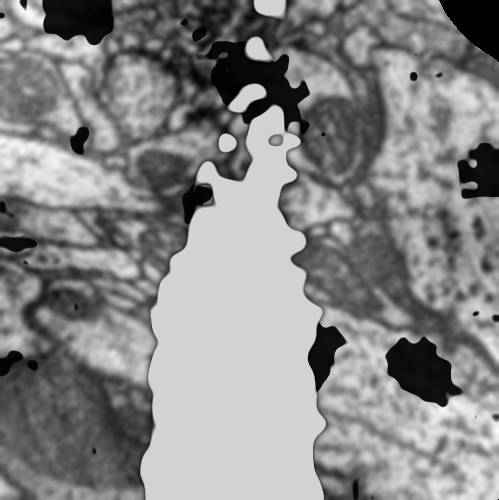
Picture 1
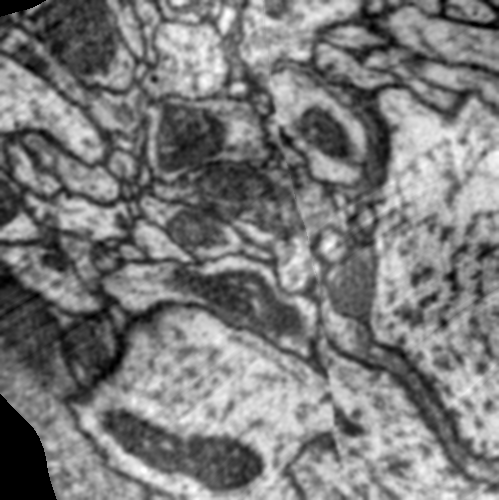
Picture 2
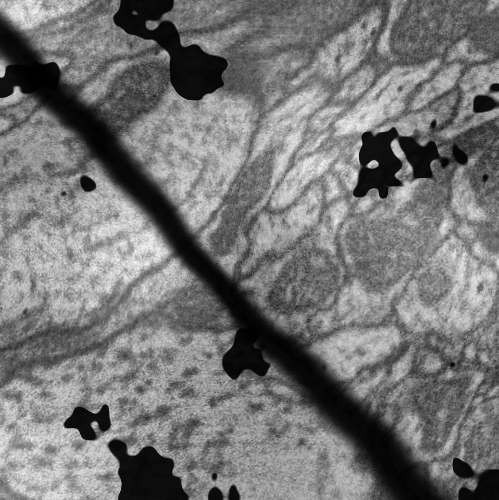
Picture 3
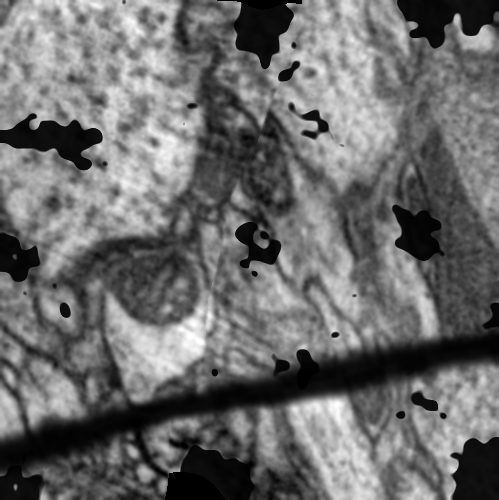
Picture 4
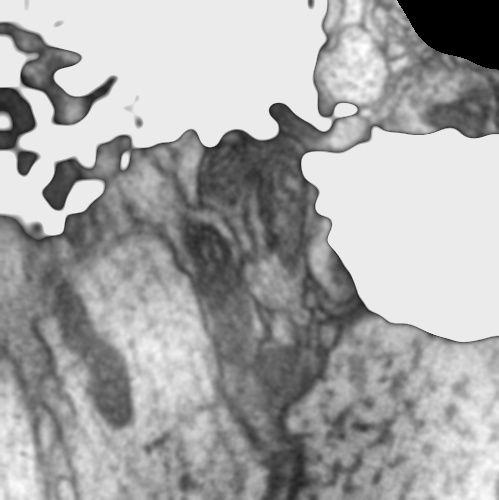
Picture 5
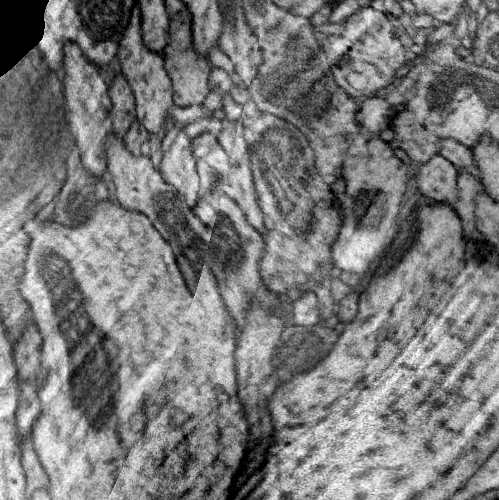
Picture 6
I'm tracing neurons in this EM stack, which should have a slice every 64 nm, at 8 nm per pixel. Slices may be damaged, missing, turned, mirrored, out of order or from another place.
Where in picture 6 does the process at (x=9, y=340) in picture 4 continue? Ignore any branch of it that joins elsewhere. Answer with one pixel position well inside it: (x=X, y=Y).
(x=456, y=151)

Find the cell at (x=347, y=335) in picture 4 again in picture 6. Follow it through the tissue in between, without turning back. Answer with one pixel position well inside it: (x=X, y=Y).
(x=156, y=149)

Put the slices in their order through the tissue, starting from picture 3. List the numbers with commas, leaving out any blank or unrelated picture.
3, 6, 2, 5, 1, 4

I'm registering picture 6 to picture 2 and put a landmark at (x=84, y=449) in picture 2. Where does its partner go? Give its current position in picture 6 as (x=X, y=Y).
(x=17, y=271)

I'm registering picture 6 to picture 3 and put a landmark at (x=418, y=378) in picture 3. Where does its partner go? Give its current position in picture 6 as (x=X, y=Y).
(x=422, y=94)

